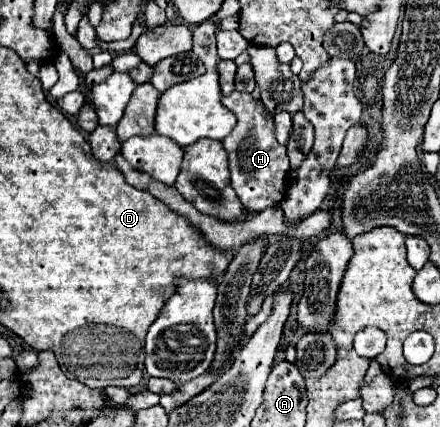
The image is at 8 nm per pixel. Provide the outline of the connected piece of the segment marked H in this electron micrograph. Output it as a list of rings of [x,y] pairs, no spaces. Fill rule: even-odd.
[[[233,91],[231,95],[221,97],[221,103],[237,117],[235,129],[223,139],[223,147],[229,155],[231,187],[235,189],[239,201],[249,213],[259,213],[267,207],[277,207],[287,191],[289,159],[285,147],[279,145],[273,135],[273,119],[267,117],[261,101],[255,101],[249,93]]]

